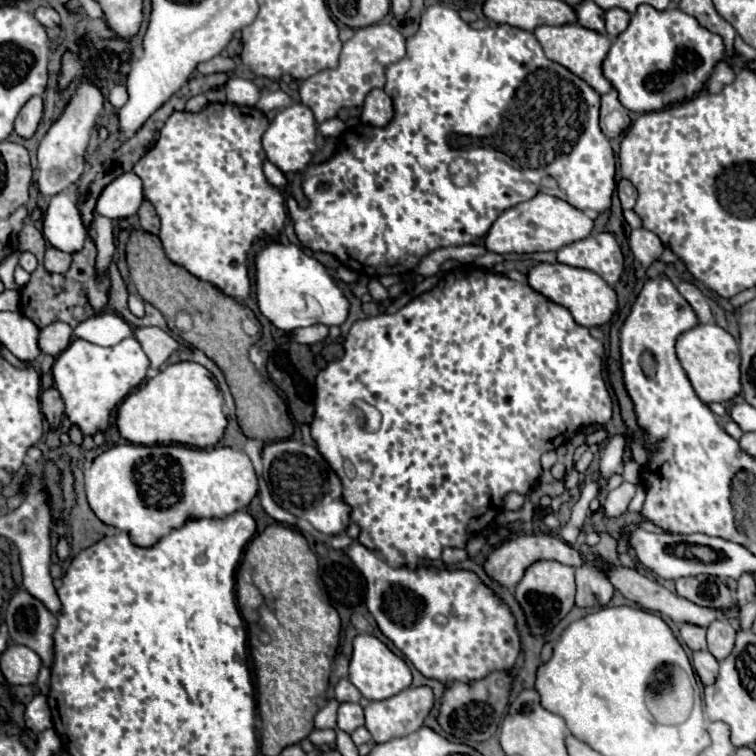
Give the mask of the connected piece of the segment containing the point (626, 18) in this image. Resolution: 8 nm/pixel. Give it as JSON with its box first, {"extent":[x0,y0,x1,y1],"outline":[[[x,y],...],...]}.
{"extent":[604,8,630,38],"outline":[[[610,8],[604,14],[604,22],[606,22],[606,34],[614,38],[618,36],[618,32],[622,32],[622,28],[626,28],[626,24],[630,22],[630,14],[622,8]]]}

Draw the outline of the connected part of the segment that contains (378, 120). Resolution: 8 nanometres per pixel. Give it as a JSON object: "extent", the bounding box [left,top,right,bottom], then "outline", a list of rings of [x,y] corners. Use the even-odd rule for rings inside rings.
{"extent":[362,88,394,126],"outline":[[[382,88],[370,90],[370,94],[366,96],[366,102],[364,102],[362,122],[372,124],[372,126],[386,126],[390,122],[392,114],[394,114],[394,110],[392,110],[390,96]]]}

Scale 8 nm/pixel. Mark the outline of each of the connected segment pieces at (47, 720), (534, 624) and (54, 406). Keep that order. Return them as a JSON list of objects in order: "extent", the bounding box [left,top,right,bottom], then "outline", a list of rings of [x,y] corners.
[{"extent":[24,694,52,734],"outline":[[[36,694],[36,696],[26,704],[24,722],[26,722],[26,726],[28,726],[34,734],[40,734],[42,730],[52,728],[52,718],[50,718],[50,710],[48,710],[48,704],[46,704],[46,696]]]},{"extent":[516,560,574,636],"outline":[[[538,560],[530,564],[516,584],[516,602],[522,606],[528,628],[532,636],[546,636],[552,626],[556,626],[572,608],[574,608],[574,568],[554,562],[554,560]]]},{"extent":[40,386,64,428],"outline":[[[54,386],[42,390],[40,406],[42,406],[42,414],[46,416],[50,428],[58,428],[58,424],[64,416],[64,400],[62,400],[60,392]]]}]

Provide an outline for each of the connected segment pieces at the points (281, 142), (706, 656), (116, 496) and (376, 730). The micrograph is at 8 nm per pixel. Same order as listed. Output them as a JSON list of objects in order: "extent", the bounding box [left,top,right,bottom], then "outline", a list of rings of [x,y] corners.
[{"extent":[262,104,318,174],"outline":[[[292,104],[284,108],[282,112],[278,112],[276,118],[270,122],[268,130],[262,136],[262,148],[268,160],[276,168],[280,168],[284,174],[286,172],[304,172],[316,150],[316,136],[318,136],[318,128],[316,128],[316,120],[310,108],[306,108],[304,104]]]},{"extent":[692,650,718,686],"outline":[[[708,650],[694,652],[692,654],[692,666],[694,666],[694,670],[700,676],[700,680],[702,680],[704,686],[714,684],[716,676],[718,676],[718,660]]]},{"extent":[84,444,258,548],"outline":[[[120,444],[114,446],[106,452],[102,452],[100,456],[94,458],[92,466],[86,468],[84,472],[86,476],[86,496],[88,496],[88,504],[92,508],[92,512],[108,526],[114,526],[122,532],[126,532],[130,536],[130,540],[140,546],[140,548],[150,548],[154,546],[158,540],[162,540],[164,536],[168,536],[168,532],[184,526],[188,520],[200,520],[200,518],[226,518],[238,510],[246,510],[250,500],[256,496],[258,492],[258,480],[256,480],[256,472],[252,468],[250,458],[244,452],[232,450],[232,448],[188,448],[188,446],[180,446],[180,444],[154,444],[154,446],[134,446],[134,444]]]},{"extent":[364,686,434,742],"outline":[[[410,686],[406,690],[402,690],[400,694],[386,698],[386,700],[378,700],[378,702],[370,702],[364,708],[366,714],[366,728],[372,734],[374,742],[386,742],[394,736],[408,736],[410,732],[418,730],[424,722],[424,718],[430,714],[430,710],[434,708],[434,692],[430,686]]]}]

